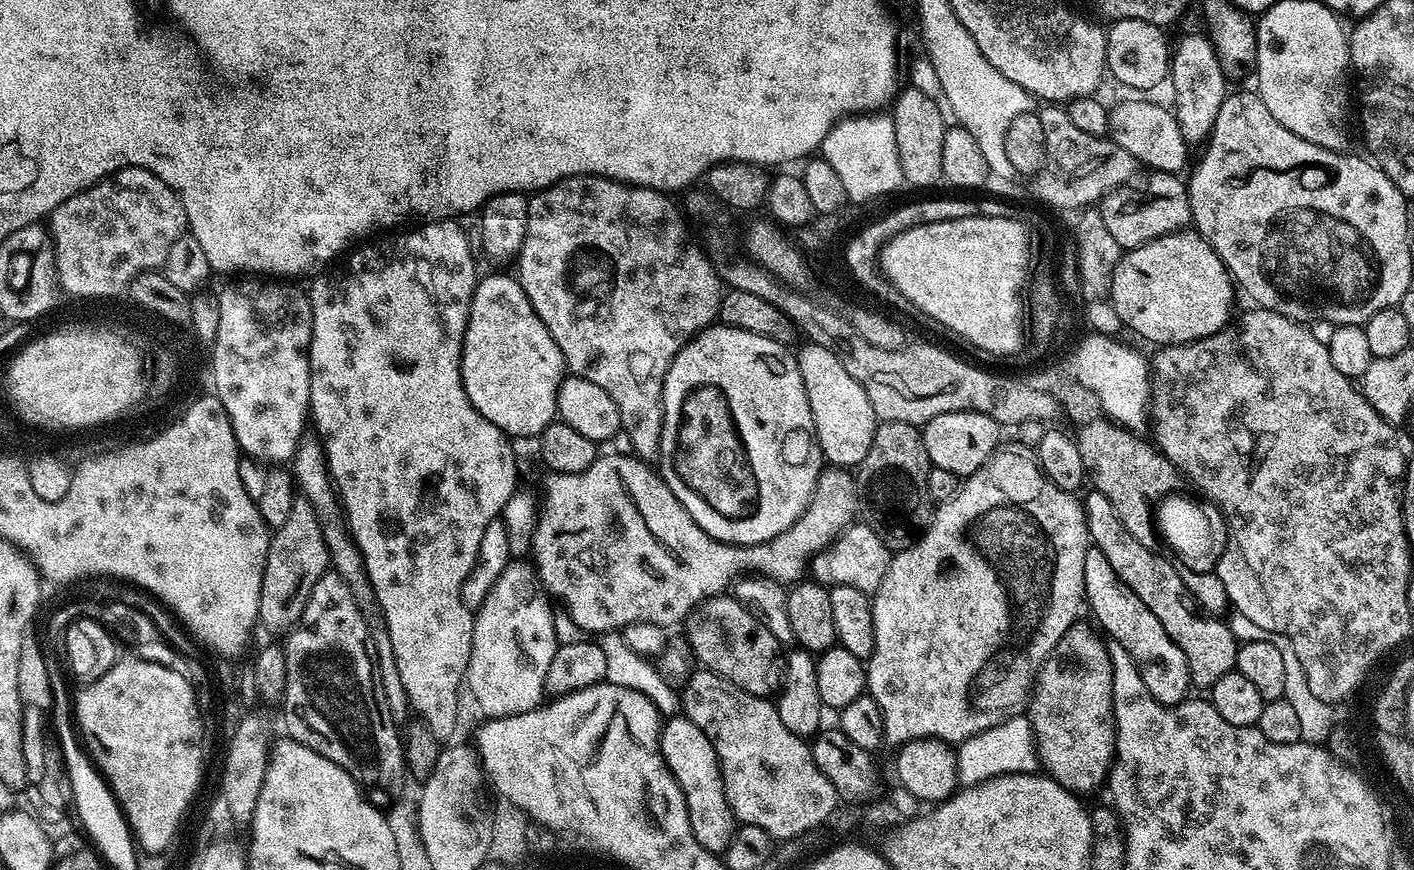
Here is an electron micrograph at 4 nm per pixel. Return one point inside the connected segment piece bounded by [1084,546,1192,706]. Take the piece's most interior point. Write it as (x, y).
(1127, 619)

